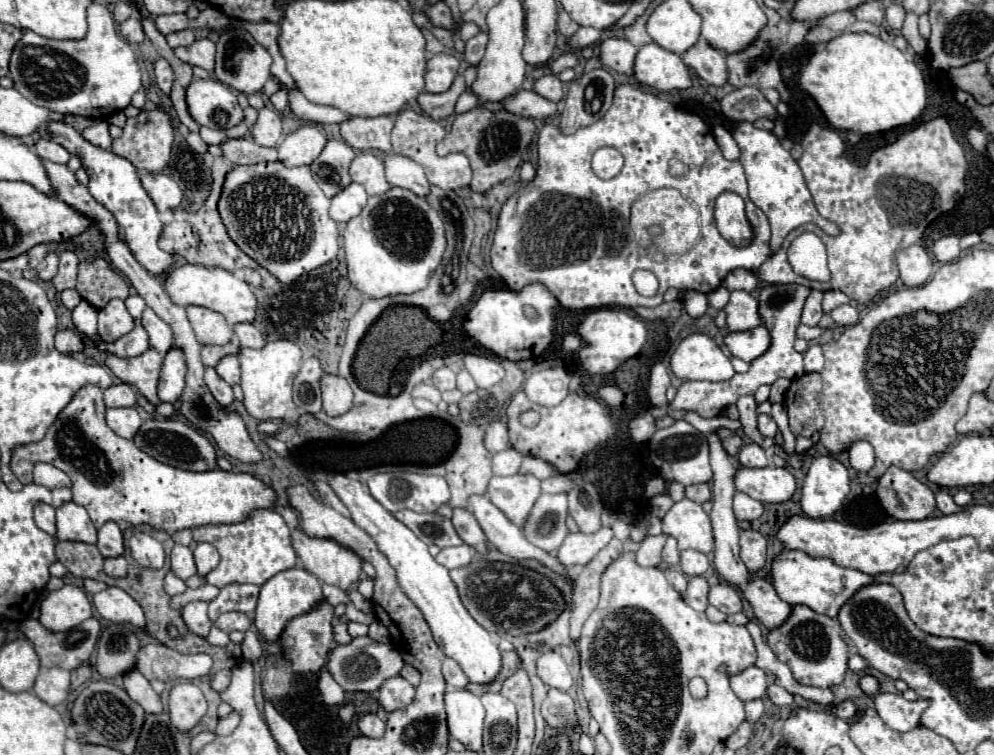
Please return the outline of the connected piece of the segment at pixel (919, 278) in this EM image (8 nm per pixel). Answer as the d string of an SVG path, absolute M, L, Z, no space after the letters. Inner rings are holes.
M911 245L897 255L899 277L907 287L921 287L933 273L933 261L921 245Z

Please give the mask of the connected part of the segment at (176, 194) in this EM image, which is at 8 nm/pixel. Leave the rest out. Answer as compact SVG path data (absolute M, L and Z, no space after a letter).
M143 171L141 185L149 193L149 197L153 199L159 213L163 213L167 209L177 209L183 201L183 193L181 193L179 185L171 177L167 177L165 173Z

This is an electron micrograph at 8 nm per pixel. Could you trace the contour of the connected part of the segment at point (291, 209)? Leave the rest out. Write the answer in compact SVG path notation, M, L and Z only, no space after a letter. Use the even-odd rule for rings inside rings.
M275 161L235 167L227 173L223 195L219 199L219 213L237 247L249 257L253 257L269 273L273 273L281 283L291 283L303 273L309 273L337 257L337 223L329 217L329 199L323 195L323 191L311 177L307 165L285 167L283 163Z

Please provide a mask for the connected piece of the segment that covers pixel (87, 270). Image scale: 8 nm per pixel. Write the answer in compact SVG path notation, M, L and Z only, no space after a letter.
M101 257L93 259L91 263L79 265L77 275L77 293L89 301L95 309L103 309L111 299L127 299L129 285L125 279Z

